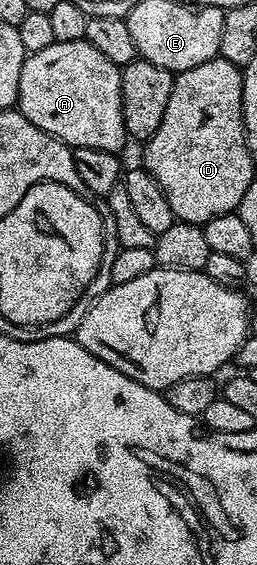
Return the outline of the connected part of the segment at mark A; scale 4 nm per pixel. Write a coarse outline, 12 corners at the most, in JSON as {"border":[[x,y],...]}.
{"border":[[87,40],[25,56],[18,112],[72,149],[129,140],[120,70]]}

